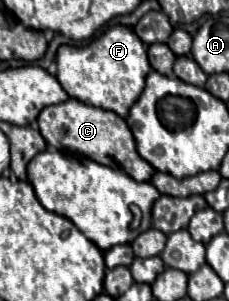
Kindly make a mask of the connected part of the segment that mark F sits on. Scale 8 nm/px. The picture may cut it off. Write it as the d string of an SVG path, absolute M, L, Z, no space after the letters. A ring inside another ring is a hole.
M121 25L107 29L87 47L61 47L57 53L57 67L57 79L71 99L115 111L123 119L139 99L145 87L145 77L151 71L145 45L131 29L125 29Z

